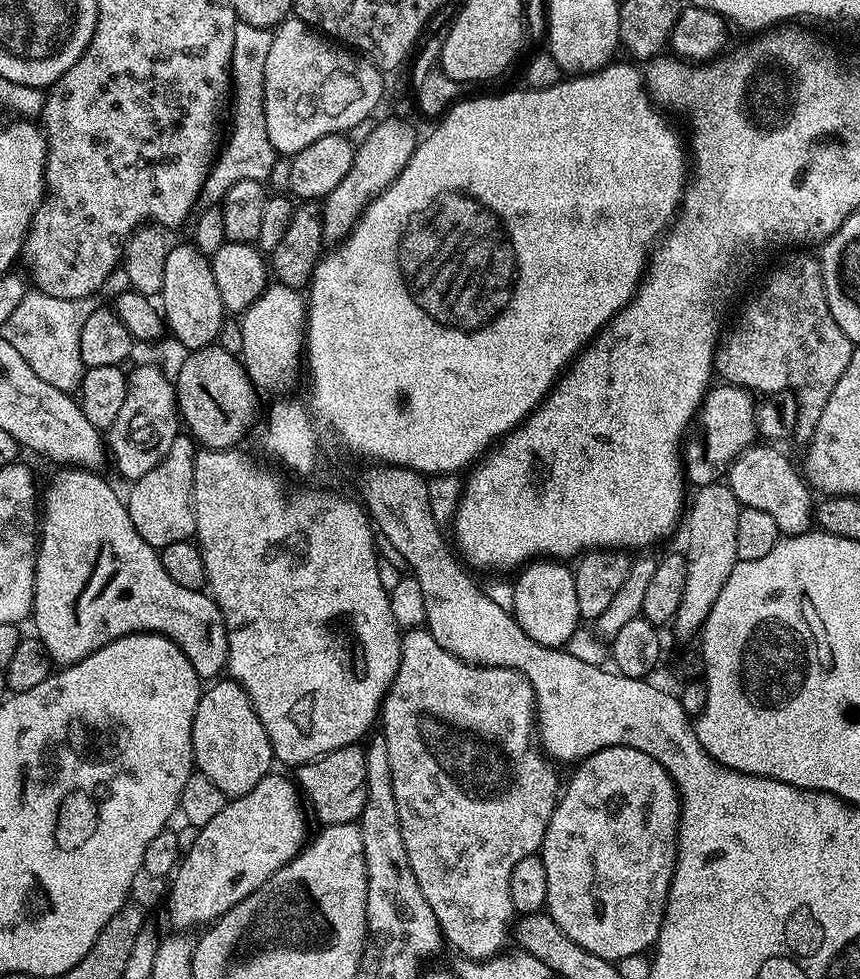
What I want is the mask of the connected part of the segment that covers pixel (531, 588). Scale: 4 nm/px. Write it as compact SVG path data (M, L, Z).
M544 558L539 562L529 563L520 574L514 580L514 606L511 610L518 626L522 626L531 640L547 648L567 645L566 642L575 634L576 627L582 624L578 610L578 590L574 590L573 569L567 563Z

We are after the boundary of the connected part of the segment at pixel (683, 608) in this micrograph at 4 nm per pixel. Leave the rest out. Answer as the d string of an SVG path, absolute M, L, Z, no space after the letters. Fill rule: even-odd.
M724 482L696 488L694 494L696 494L696 497L693 500L691 497L686 508L686 524L688 520L688 548L686 547L684 552L686 558L686 590L682 590L682 602L678 602L674 621L674 629L676 628L676 632L680 636L692 636L695 632L697 635L703 629L718 594L722 594L722 586L726 586L726 578L730 578L730 574L738 562L736 559L738 554L738 514L742 507L738 498Z

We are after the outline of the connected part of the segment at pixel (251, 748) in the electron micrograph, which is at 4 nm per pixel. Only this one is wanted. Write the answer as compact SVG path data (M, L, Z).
M220 678L200 693L198 710L194 710L192 758L195 771L206 774L225 798L235 798L254 790L262 778L273 771L272 743L246 694L231 678Z

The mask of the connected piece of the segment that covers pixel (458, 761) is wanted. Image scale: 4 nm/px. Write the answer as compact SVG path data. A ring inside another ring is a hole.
M427 627L410 628L403 633L400 642L400 661L398 674L388 687L382 705L382 734L386 738L386 750L390 750L390 774L394 778L394 802L398 802L398 822L402 830L402 842L406 842L406 858L410 858L410 870L418 878L418 886L438 918L440 932L449 945L460 951L461 957L470 960L488 960L501 955L510 944L510 933L514 928L514 909L510 902L510 874L514 866L526 856L539 853L540 843L544 841L546 826L556 809L556 802L562 795L562 780L556 773L557 765L542 751L538 743L536 727L536 695L532 683L517 668L498 665L469 664L455 656L438 643Z

